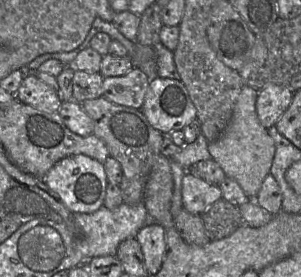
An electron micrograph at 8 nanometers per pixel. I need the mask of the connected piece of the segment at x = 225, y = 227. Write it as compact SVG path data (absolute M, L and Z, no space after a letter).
M224 199L211 204L200 216L210 241L226 238L245 225L240 206Z

